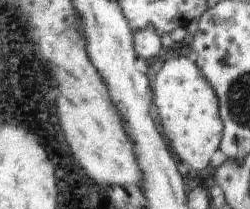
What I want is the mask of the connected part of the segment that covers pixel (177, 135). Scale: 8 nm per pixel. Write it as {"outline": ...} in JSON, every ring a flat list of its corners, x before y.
{"outline":[[184,56,166,60,151,83,151,89,164,138,170,140,170,146,176,156,197,171,206,168,219,150,223,124,219,117,216,93,203,77,199,66]]}

